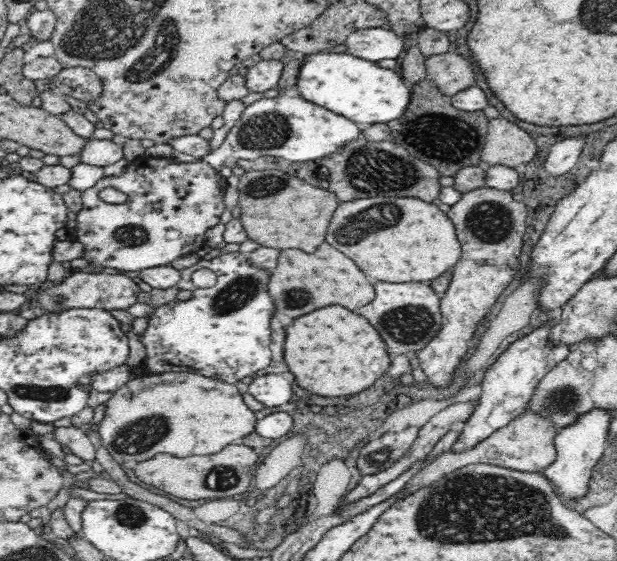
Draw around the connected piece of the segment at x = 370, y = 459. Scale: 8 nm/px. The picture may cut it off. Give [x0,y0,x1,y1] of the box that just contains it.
[356,427,418,477]

